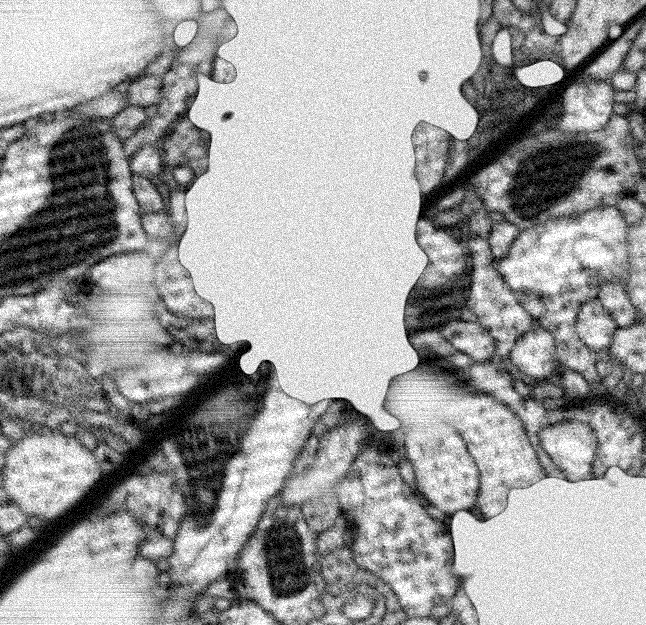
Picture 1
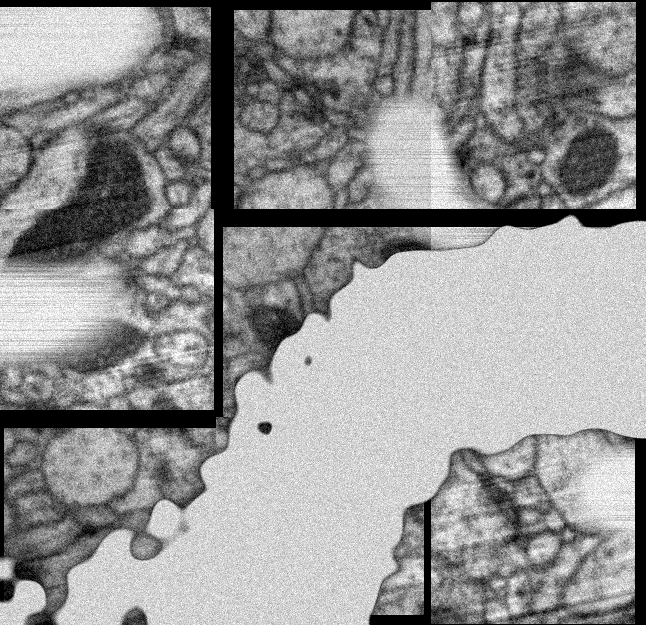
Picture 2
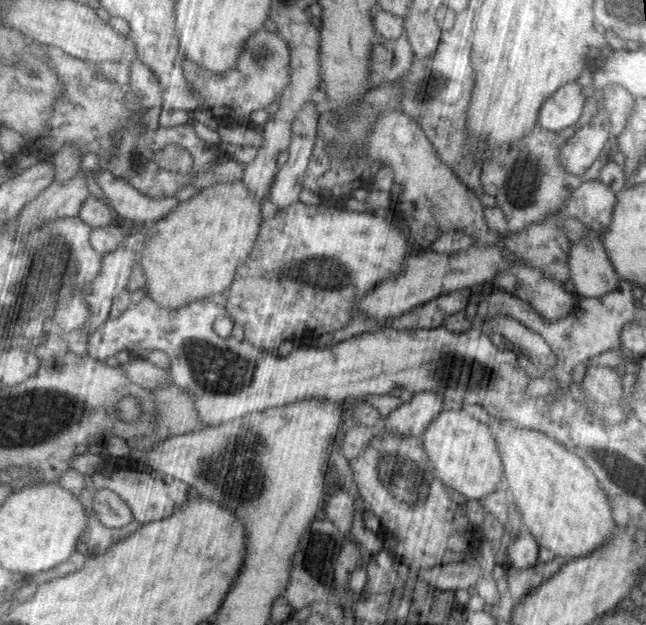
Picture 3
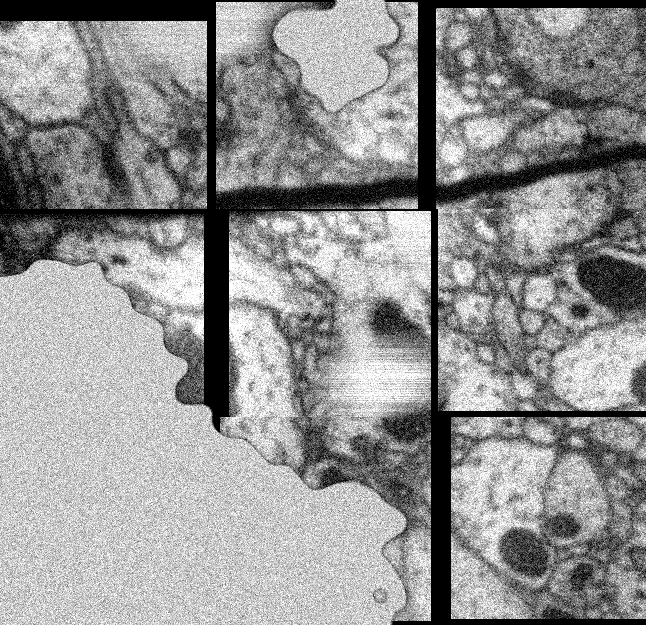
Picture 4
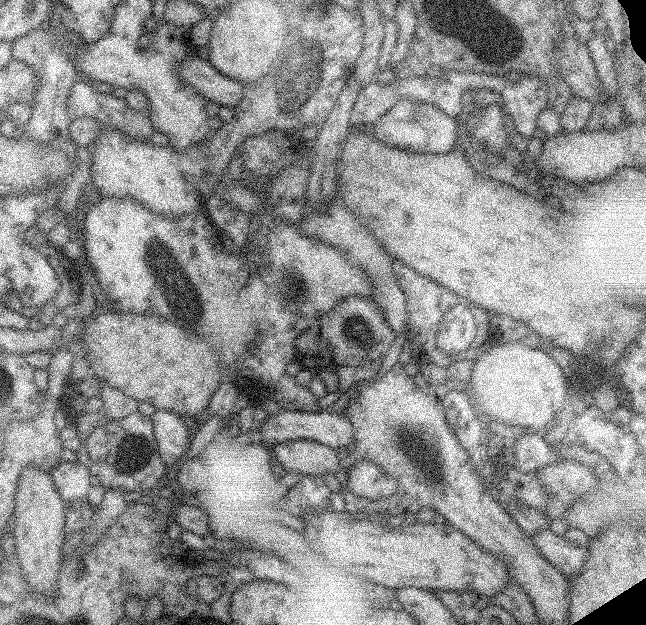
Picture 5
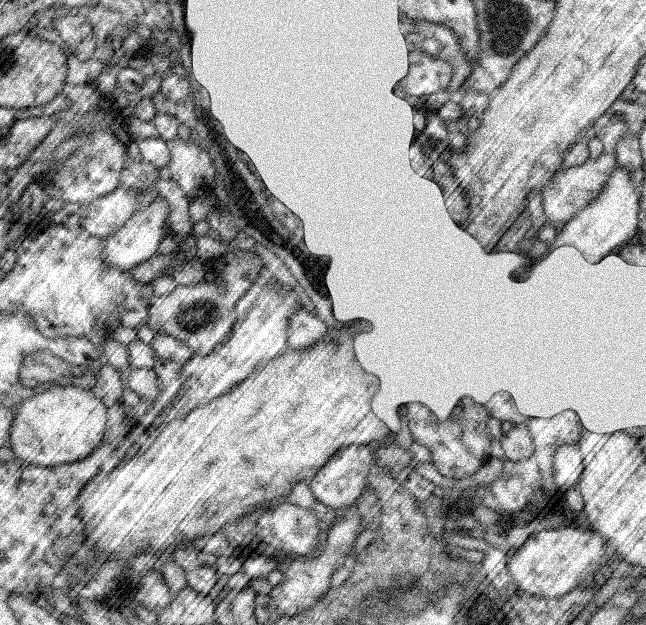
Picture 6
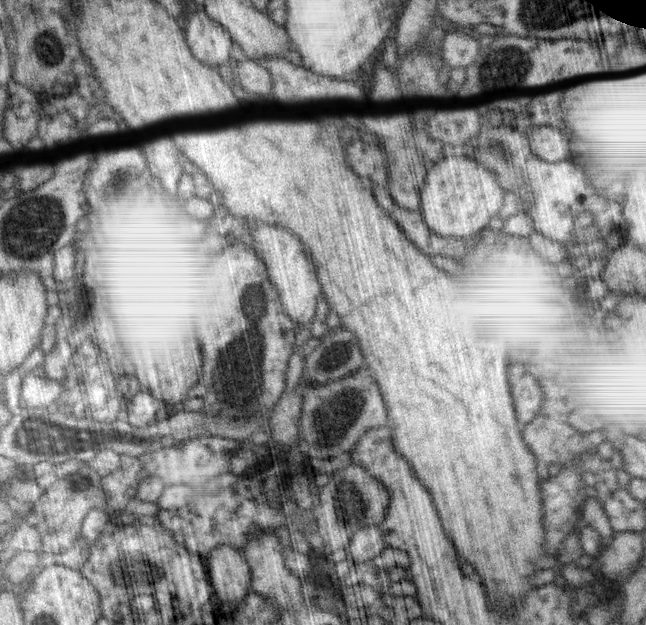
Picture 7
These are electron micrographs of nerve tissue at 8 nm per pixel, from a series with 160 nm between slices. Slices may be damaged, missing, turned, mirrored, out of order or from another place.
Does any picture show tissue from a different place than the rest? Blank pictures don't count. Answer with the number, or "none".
4

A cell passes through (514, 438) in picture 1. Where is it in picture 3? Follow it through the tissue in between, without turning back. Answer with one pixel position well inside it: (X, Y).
(554, 494)

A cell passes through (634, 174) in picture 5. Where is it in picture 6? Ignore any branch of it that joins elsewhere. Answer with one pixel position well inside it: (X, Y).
(189, 608)

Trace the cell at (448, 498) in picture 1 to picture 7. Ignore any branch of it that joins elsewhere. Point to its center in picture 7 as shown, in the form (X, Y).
(459, 197)

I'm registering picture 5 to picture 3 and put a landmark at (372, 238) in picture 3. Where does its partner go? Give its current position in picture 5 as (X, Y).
(97, 212)

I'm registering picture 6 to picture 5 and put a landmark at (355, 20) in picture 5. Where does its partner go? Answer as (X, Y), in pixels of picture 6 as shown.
(464, 484)

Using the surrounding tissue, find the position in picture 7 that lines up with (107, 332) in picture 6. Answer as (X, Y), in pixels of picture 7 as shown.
(338, 589)

